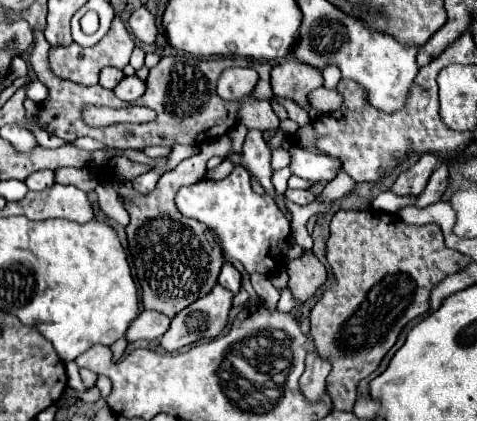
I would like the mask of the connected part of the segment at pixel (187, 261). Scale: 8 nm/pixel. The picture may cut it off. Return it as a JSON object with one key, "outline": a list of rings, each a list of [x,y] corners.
{"outline":[[[227,135],[207,141],[202,144],[199,155],[181,161],[173,171],[165,173],[159,179],[155,191],[149,195],[137,193],[131,181],[125,179],[113,181],[113,187],[121,197],[131,197],[131,201],[125,205],[131,215],[131,221],[127,225],[127,239],[129,239],[129,251],[133,255],[135,271],[143,289],[141,299],[145,309],[165,313],[167,317],[173,319],[179,311],[189,307],[193,301],[205,297],[217,283],[219,269],[223,265],[221,249],[213,241],[209,229],[203,223],[179,213],[179,209],[175,207],[175,193],[183,185],[199,181],[207,173],[205,161],[213,155],[225,157],[229,151],[231,151],[231,141]]]}

